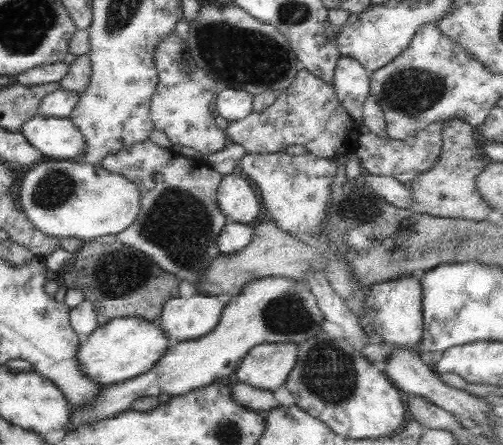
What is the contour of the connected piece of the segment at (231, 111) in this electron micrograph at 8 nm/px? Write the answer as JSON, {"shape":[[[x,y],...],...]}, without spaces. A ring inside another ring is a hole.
{"shape":[[[219,88],[213,104],[215,104],[217,114],[231,124],[231,122],[243,120],[247,114],[253,112],[253,94],[245,90]]]}

